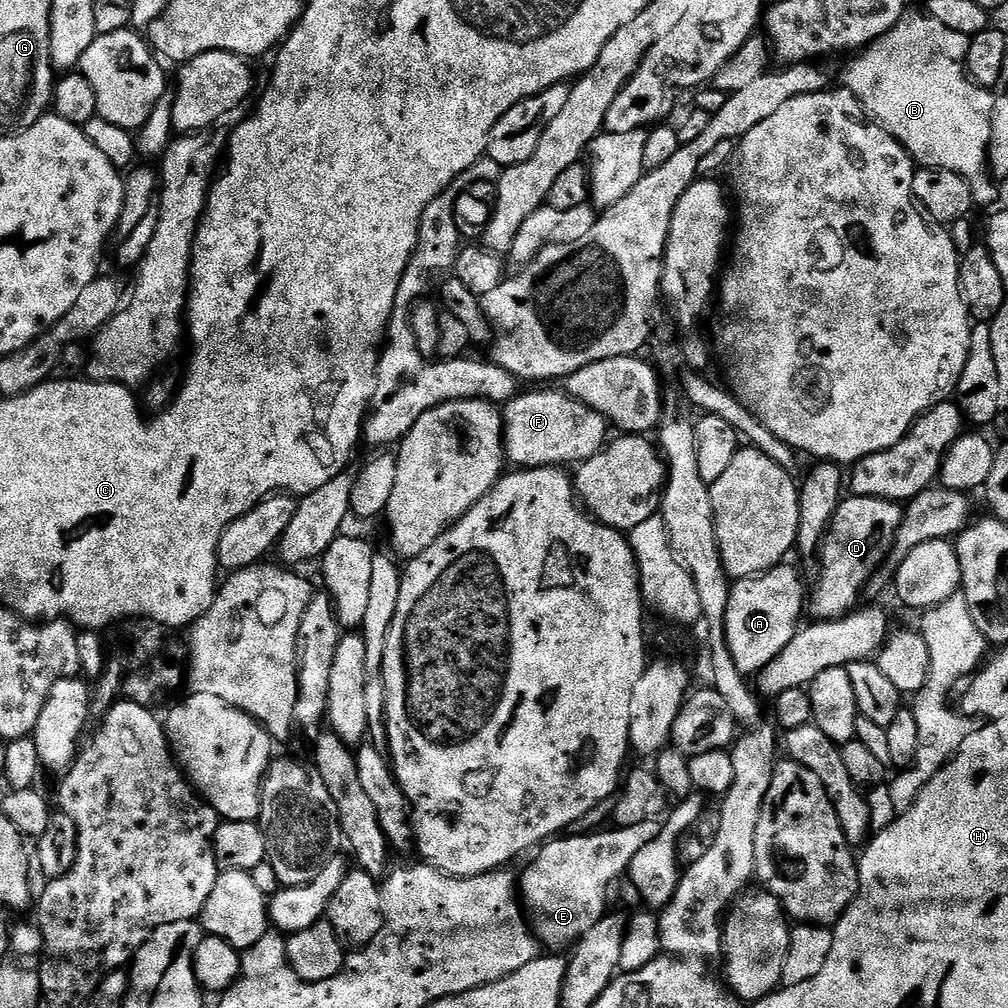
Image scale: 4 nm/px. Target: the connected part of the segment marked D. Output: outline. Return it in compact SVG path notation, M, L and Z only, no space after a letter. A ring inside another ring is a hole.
M853 495L841 499L832 519L832 525L828 527L828 534L824 537L824 547L820 550L818 561L820 577L816 580L816 589L813 592L811 589L810 592L810 612L812 608L813 614L816 615L813 617L817 621L840 620L861 603L864 587L883 564L884 558L890 554L900 529L900 523L903 521L904 508L895 500L879 500Z

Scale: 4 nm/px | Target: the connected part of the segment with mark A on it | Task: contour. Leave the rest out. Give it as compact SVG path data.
M788 562L779 564L761 576L737 580L731 585L725 616L725 638L728 639L735 666L745 677L755 677L767 664L774 662L801 627L800 611L806 608L806 588L804 592L801 569L791 568L790 565Z

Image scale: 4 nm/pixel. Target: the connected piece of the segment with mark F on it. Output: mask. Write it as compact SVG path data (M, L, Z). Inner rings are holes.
M563 390L517 394L503 405L502 415L506 460L520 470L579 465L598 454L609 439L610 425L604 416Z

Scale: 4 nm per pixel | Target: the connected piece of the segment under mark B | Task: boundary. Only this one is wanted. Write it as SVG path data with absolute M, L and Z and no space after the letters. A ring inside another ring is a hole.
M905 11L892 31L869 44L853 59L857 60L845 70L843 87L863 103L869 116L878 118L878 123L900 142L920 168L950 170L971 186L977 205L992 204L996 200L997 187L988 167L992 93L968 78L968 42L969 37L950 30L950 26L942 26L942 22L929 16L927 11Z

